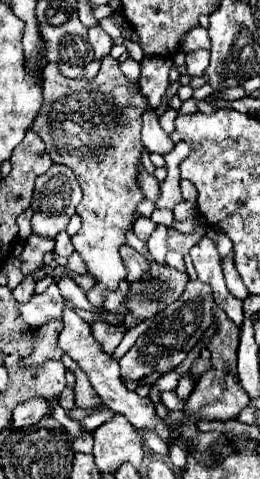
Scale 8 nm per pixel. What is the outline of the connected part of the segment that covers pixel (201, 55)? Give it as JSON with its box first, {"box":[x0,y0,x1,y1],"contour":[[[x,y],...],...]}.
{"box":[185,50,209,76],"contour":[[[195,50],[187,52],[185,56],[185,68],[189,76],[201,76],[209,64],[209,52],[207,50]]]}

